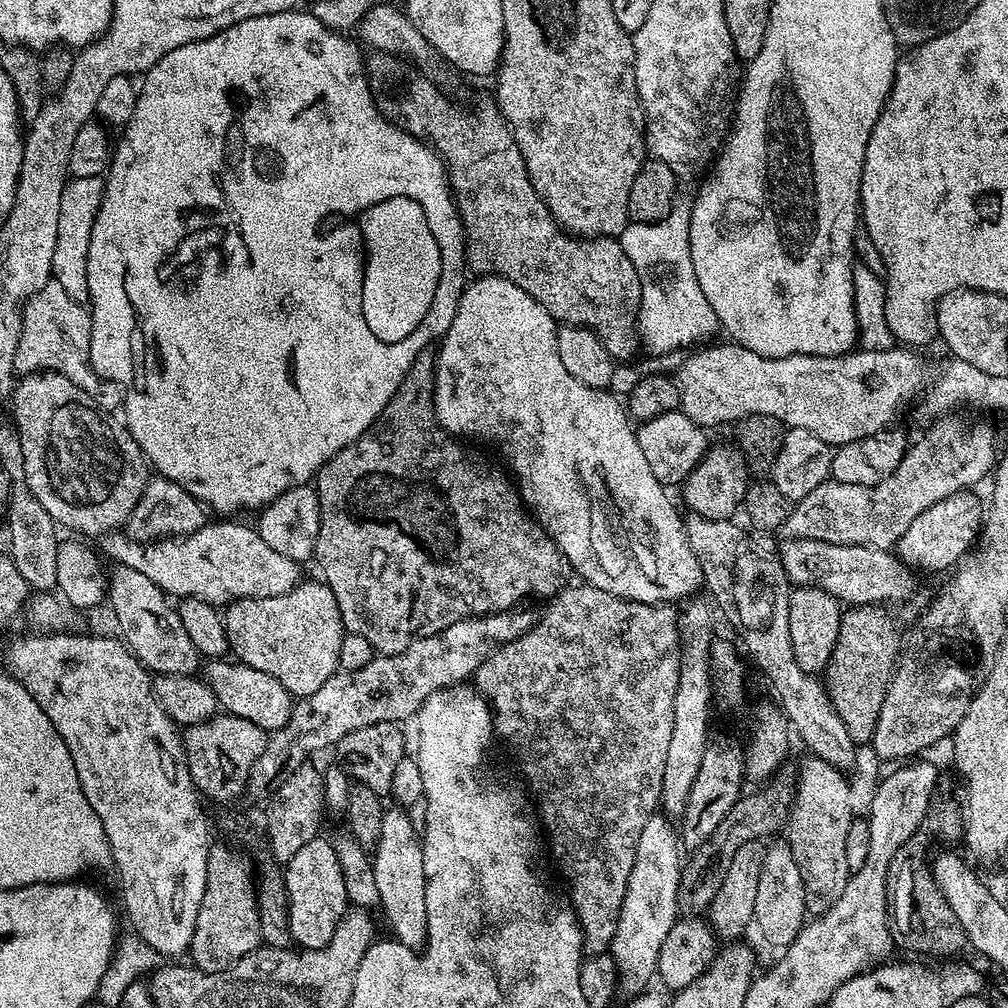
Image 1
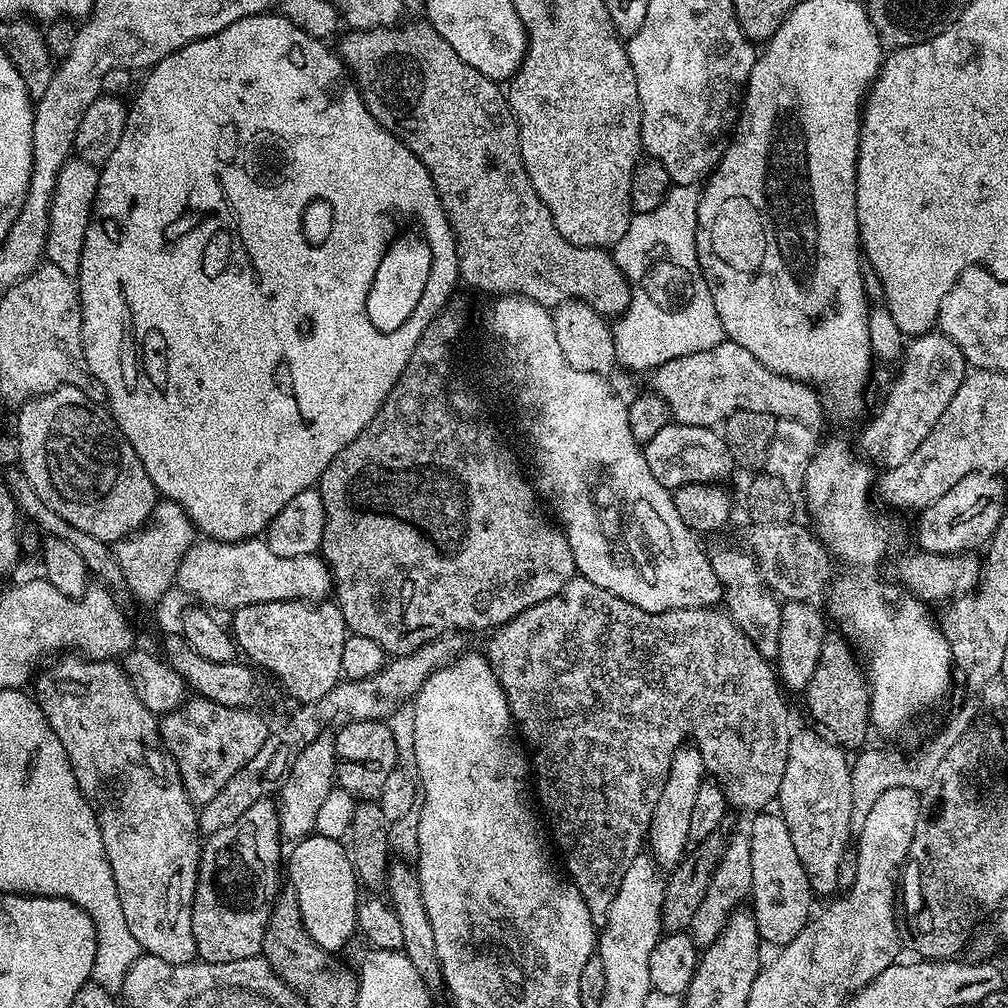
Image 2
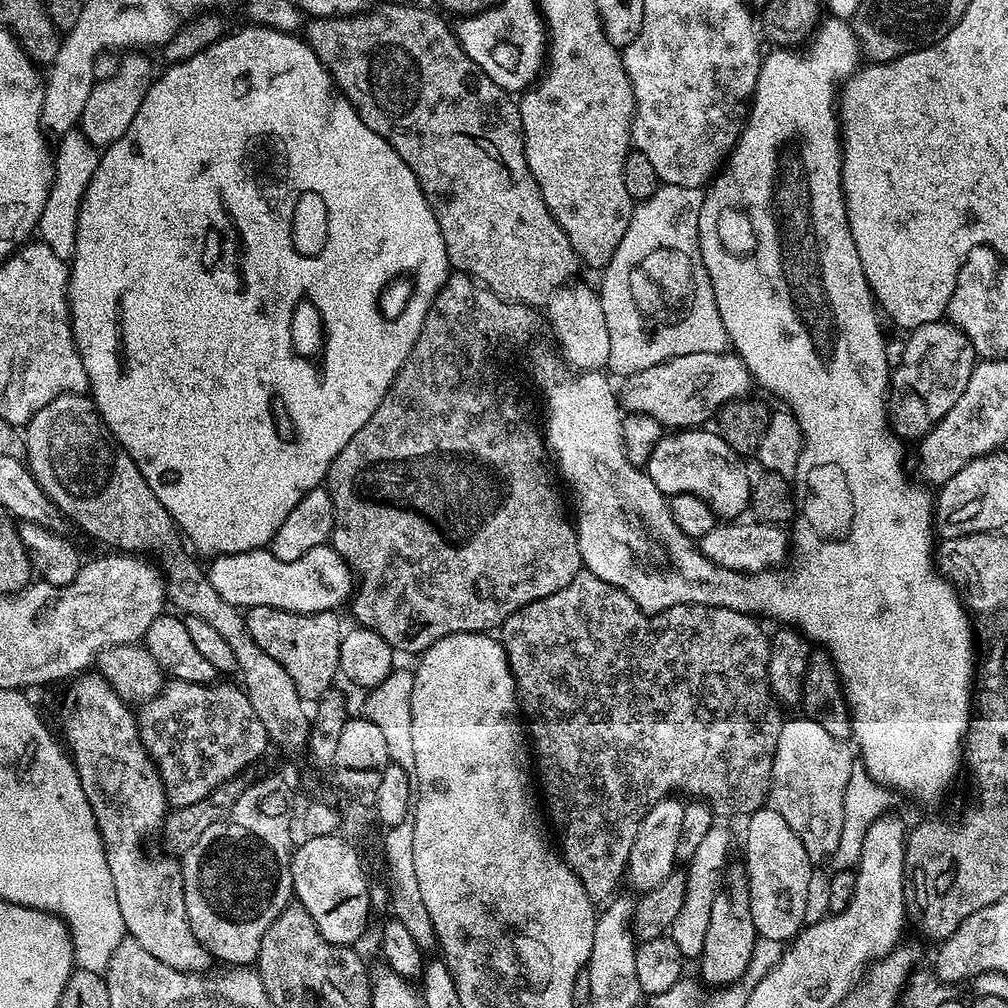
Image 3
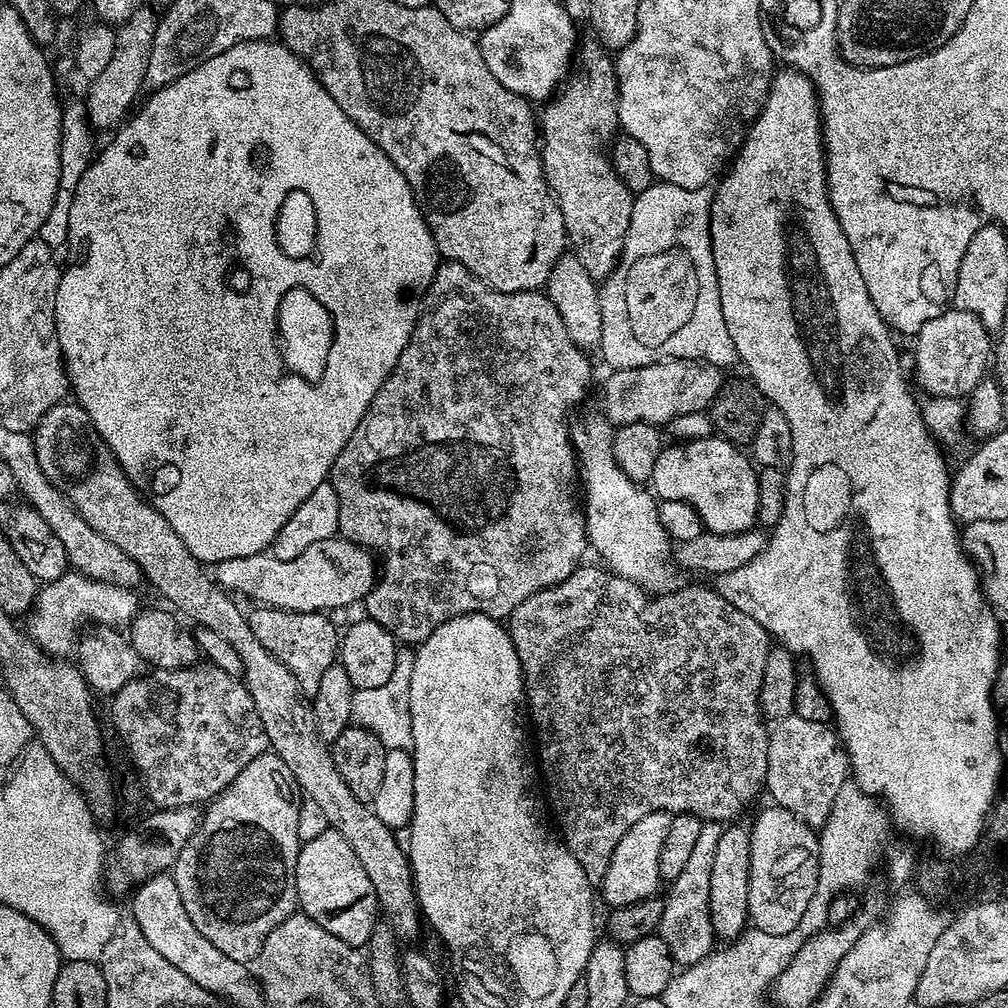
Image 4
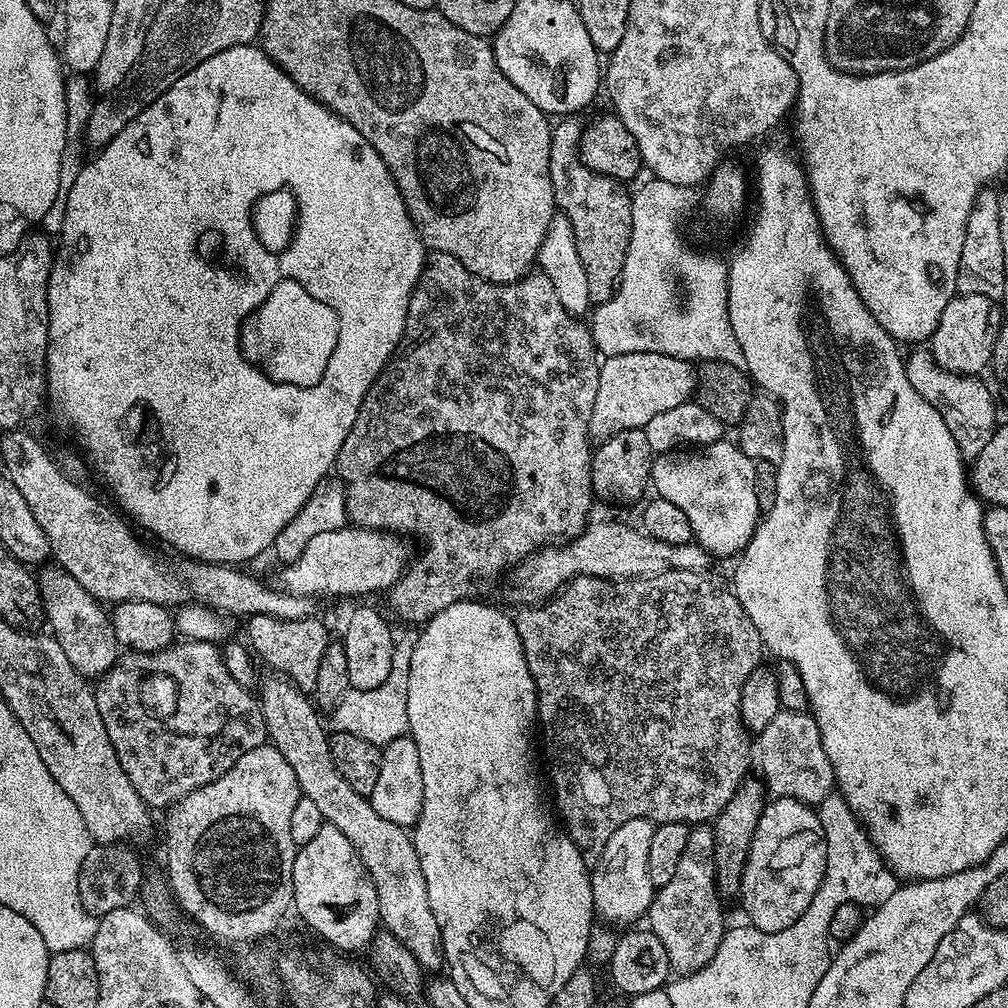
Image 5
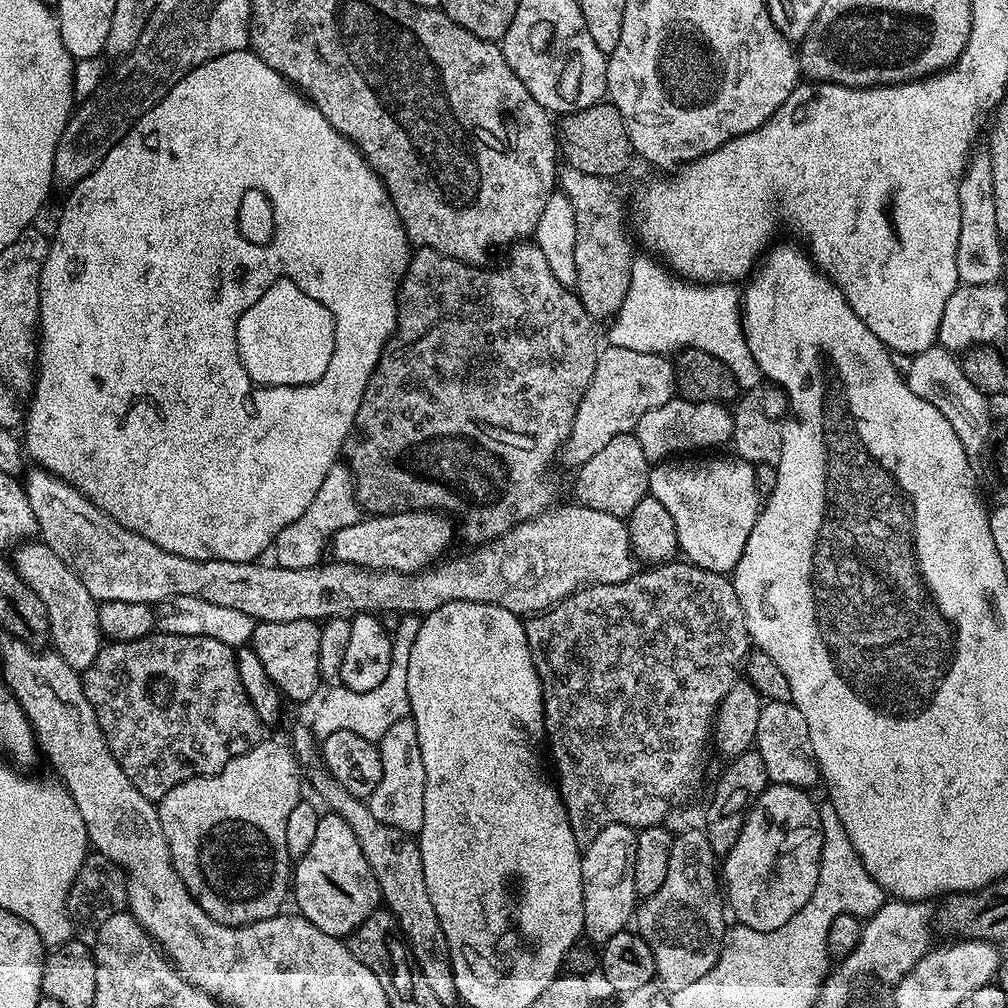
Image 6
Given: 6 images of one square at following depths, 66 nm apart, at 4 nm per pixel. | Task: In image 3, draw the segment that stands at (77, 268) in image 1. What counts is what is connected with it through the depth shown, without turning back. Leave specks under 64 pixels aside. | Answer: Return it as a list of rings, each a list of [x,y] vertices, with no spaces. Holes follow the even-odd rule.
[[[78,130],[63,133],[59,137],[60,145],[54,148],[52,162],[52,185],[50,194],[46,198],[46,206],[40,215],[38,225],[39,239],[58,258],[65,262],[71,261],[74,254],[74,238],[78,230],[78,210],[82,206],[82,198],[86,194],[86,186],[90,186],[90,178],[94,176],[94,170],[98,170],[100,152],[92,147],[92,143]]]

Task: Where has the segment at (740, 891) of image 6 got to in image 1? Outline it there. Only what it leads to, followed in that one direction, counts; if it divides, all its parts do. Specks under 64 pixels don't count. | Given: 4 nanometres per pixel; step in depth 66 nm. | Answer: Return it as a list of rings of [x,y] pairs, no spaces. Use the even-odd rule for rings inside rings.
[[[784,842],[769,847],[764,853],[762,874],[758,878],[758,898],[754,898],[754,928],[760,931],[766,943],[779,950],[787,949],[804,929],[807,910],[802,874],[798,862],[794,862],[794,854]]]

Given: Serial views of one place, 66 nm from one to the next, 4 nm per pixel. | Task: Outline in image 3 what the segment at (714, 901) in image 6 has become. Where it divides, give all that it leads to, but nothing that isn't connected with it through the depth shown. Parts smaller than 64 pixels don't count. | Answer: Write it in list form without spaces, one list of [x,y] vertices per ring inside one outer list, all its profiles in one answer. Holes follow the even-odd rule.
[[[713,823],[712,828],[706,830],[698,850],[694,850],[694,854],[686,861],[685,897],[670,929],[674,946],[678,946],[685,958],[696,958],[700,955],[706,942],[706,926],[710,926],[710,906],[714,906],[714,894],[719,890],[724,870],[730,863],[728,855],[732,852],[732,832],[720,824],[723,823]]]

